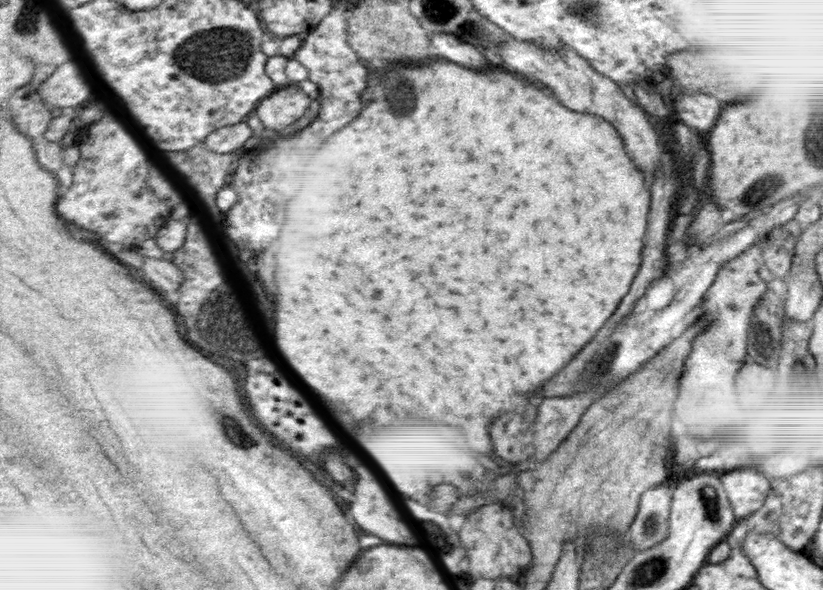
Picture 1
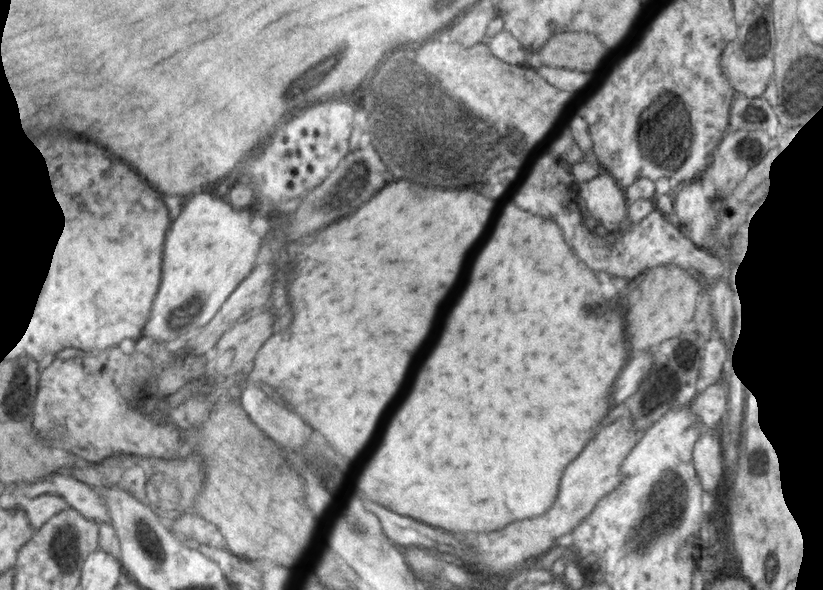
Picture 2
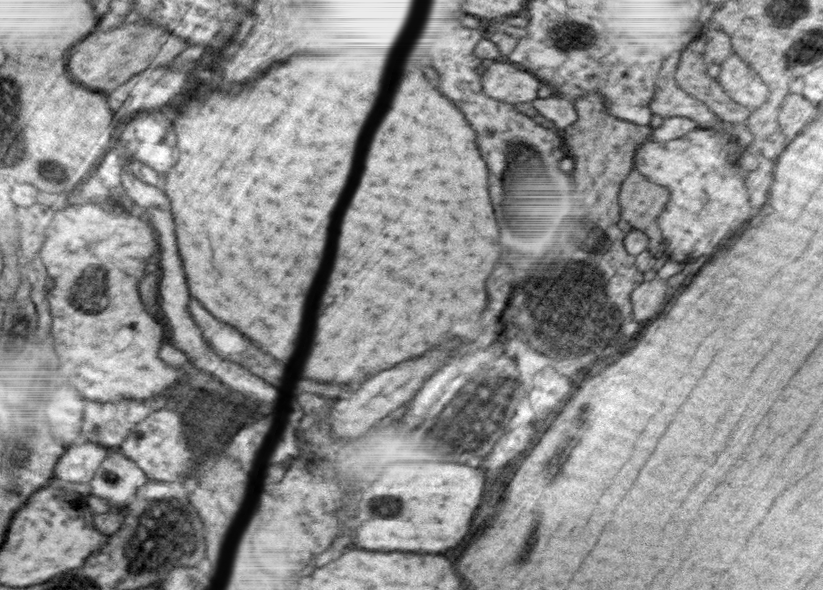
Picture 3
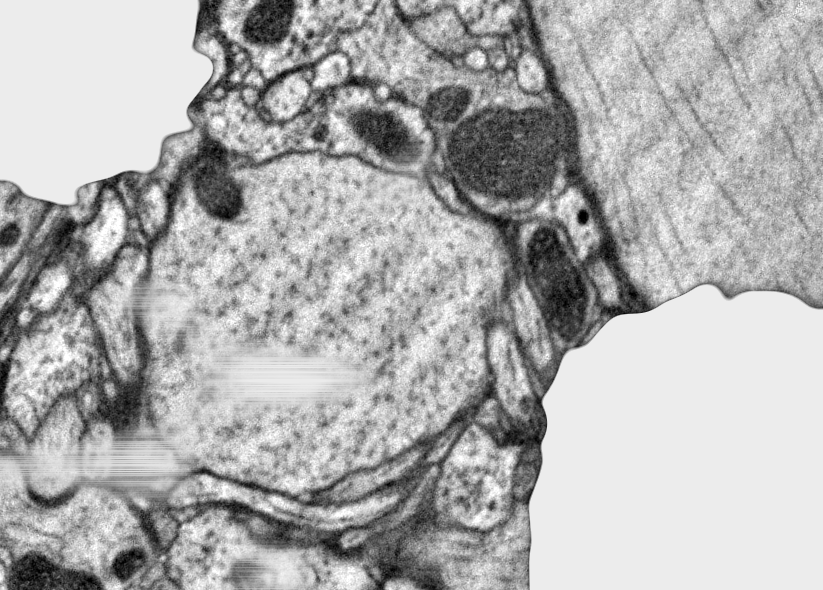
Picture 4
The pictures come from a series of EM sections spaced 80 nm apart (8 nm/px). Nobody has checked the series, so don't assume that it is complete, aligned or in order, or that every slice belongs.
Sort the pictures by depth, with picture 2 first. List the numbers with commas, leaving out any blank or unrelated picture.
2, 1, 4, 3

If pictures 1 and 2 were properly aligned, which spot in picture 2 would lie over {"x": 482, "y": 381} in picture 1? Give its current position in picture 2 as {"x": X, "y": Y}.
{"x": 334, "y": 369}

